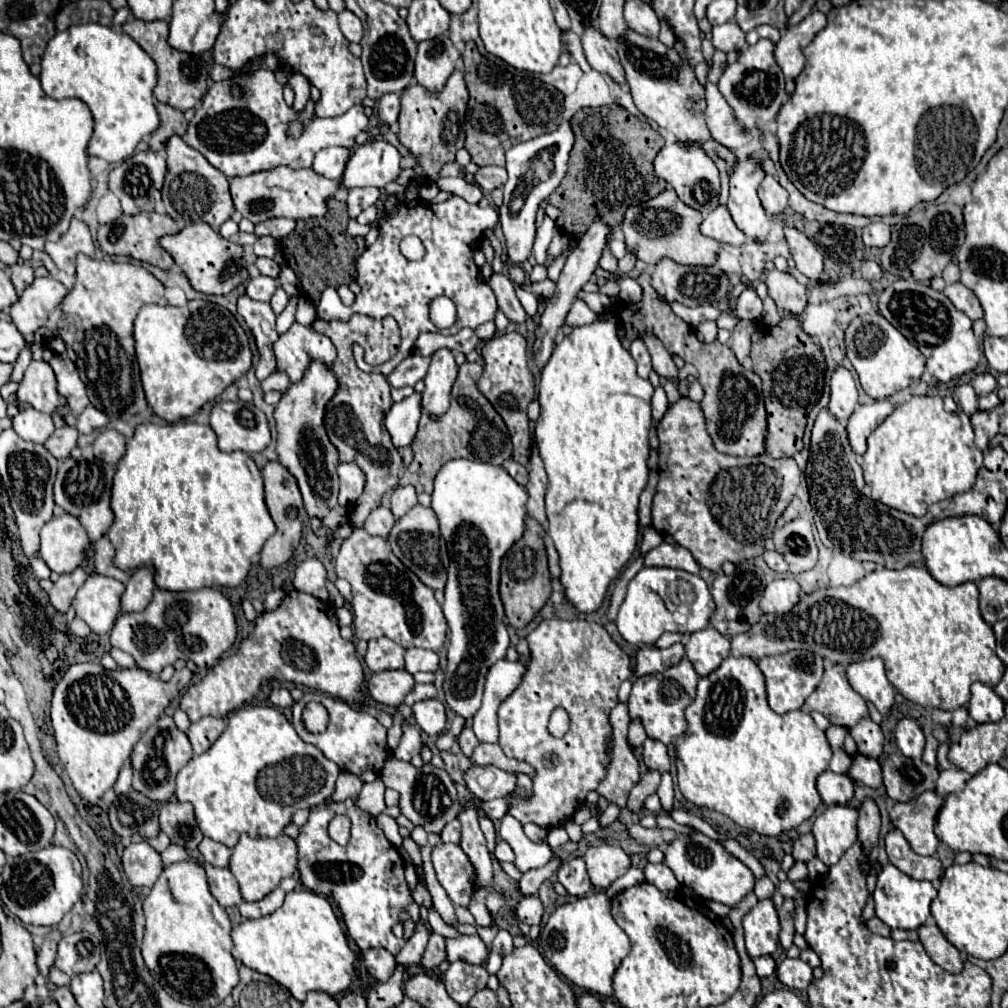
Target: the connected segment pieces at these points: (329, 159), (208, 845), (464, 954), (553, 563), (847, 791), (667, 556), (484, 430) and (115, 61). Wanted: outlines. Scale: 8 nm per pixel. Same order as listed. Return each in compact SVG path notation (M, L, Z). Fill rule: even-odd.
M327 147L327 149L321 149L315 155L313 171L315 173L321 173L325 177L341 179L343 177L343 171L345 171L345 165L349 161L349 153L351 151L345 149L345 147Z
M205 837L205 839L201 841L199 851L201 851L201 855L205 857L205 861L211 863L213 867L227 867L229 857L231 857L231 849L229 849L229 847L225 847L225 845L209 839L209 837Z
M459 935L453 939L445 939L445 953L447 961L465 961L471 965L481 965L487 957L485 943L479 939L479 935Z
M547 539L547 555L549 555L549 571L551 571L551 577L555 581L559 581L559 555L557 555L551 539Z
M825 771L817 779L817 789L825 805L845 805L855 795L853 779L847 775L839 775L833 771Z
M661 543L659 547L651 549L645 559L643 559L645 567L675 567L675 569L683 569L689 571L693 575L699 575L699 565L693 559L693 555L681 547L681 545L669 545L669 543Z
M465 361L459 369L457 381L451 391L449 411L443 417L439 417L437 421L431 421L429 417L425 417L425 413L421 415L419 429L417 429L417 435L411 445L415 457L413 457L411 465L405 469L405 473L401 475L401 485L413 485L417 489L417 493L431 495L433 479L435 479L437 471L451 459L463 457L463 459L471 459L471 461L485 461L491 465L501 465L505 459L511 457L513 445L511 445L509 431L507 431L503 419L499 417L499 413L493 409L493 405L477 389L477 379L481 377L481 373L483 373L483 367L479 363Z
M87 23L87 25L71 25L69 29L65 29L65 31L61 31L61 33L57 33L51 41L49 41L49 45L47 45L47 49L45 49L45 55L43 55L43 61L41 61L41 85L43 85L43 91L49 95L49 97L53 97L53 99L65 99L65 97L77 97L77 99L81 99L83 103L87 103L87 107L91 109L91 113L93 113L93 117L95 117L95 133L93 133L93 137L91 137L91 143L89 143L89 155L91 157L101 157L101 159L105 159L105 161L109 161L109 163L117 163L117 161L125 161L125 159L129 159L131 155L133 155L133 151L135 151L135 147L137 147L137 143L145 137L145 135L151 135L157 127L159 127L159 115L157 115L157 109L155 109L155 99L153 99L153 89L155 89L155 85L157 85L157 65L155 65L155 61L127 35L127 33L123 33L123 31L115 31L115 29L111 29L111 27L105 27L105 25L99 25L99 23Z

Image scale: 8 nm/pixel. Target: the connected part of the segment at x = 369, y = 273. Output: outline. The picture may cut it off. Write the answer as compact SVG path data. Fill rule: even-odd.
M453 197L445 203L427 203L423 199L415 199L411 203L401 203L393 215L387 219L381 219L379 223L379 237L373 245L369 245L361 257L355 259L359 277L357 283L361 287L361 293L355 297L355 303L351 307L345 307L341 303L337 289L328 287L321 295L321 301L317 305L317 317L333 321L347 321L351 315L361 313L373 319L383 319L385 315L395 317L401 329L401 345L399 353L389 359L383 365L371 367L363 361L363 349L357 343L353 345L352 352L357 361L357 367L361 371L373 371L373 373L383 373L385 377L395 371L395 367L413 353L415 341L423 331L439 331L431 319L429 319L429 303L439 297L451 297L457 305L457 323L441 331L445 335L453 335L463 327L475 329L477 325L485 321L493 321L495 311L497 311L497 301L493 289L485 281L481 281L479 269L473 261L473 251L479 247L483 239L483 229L495 227L497 225L497 211L495 207L479 207L479 205L469 205L461 197ZM405 233L417 235L427 253L421 261L409 261L401 255L399 251L399 241Z

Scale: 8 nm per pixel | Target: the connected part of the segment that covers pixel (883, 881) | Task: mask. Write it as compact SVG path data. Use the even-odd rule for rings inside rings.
M885 863L883 871L877 877L877 887L873 893L875 899L875 915L887 923L889 927L899 929L917 929L929 921L929 905L937 897L937 891L933 883L929 881L917 881L905 873L901 873L895 865Z

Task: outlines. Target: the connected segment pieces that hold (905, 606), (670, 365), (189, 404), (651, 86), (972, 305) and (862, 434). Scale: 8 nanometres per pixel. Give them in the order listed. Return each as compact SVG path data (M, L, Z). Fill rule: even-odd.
M907 565L905 569L875 569L873 573L865 575L863 579L859 579L855 585L851 587L825 587L825 589L817 589L813 593L807 593L801 597L801 601L789 611L785 613L785 617L779 617L779 615L765 615L759 623L763 623L763 631L761 631L761 625L755 625L749 633L741 633L737 637L731 639L731 655L739 657L739 655L749 655L753 657L755 661L765 657L765 655L783 655L787 651L793 651L793 649L799 649L799 651L811 651L811 653L819 653L823 659L829 659L831 663L835 665L851 665L851 663L857 663L857 661L865 661L865 659L871 659L871 657L881 657L883 663L885 663L885 671L887 671L887 679L889 683L909 701L921 705L921 707L937 707L937 709L945 709L945 711L955 711L959 707L965 707L969 703L969 687L971 683L975 681L981 681L989 687L995 687L997 681L1001 679L1001 673L1005 671L1005 665L1001 663L1001 659L995 655L995 635L993 635L993 629L991 625L987 625L981 617L981 611L979 611L979 591L977 591L977 585L975 583L961 583L957 587L947 587L947 585L941 585L939 581L935 581L929 571L923 567L923 565Z
M647 333L643 339L645 339L645 345L647 345L649 353L651 353L653 369L657 371L657 375L659 375L659 377L665 377L665 379L677 377L679 369L675 367L673 359L671 359L671 355L667 353L667 349L663 347L663 343L661 343L655 335L651 335L651 333Z
M189 301L185 307L143 305L133 335L147 403L155 415L169 423L197 413L231 383L247 375L253 363L243 327L229 309L209 301Z
M627 29L623 37L615 41L617 53L625 71L627 85L631 89L633 103L637 109L655 121L661 129L669 129L675 133L675 137L683 141L701 141L703 149L715 157L723 157L729 165L737 159L733 151L725 149L717 141L713 141L707 125L705 125L705 93L703 87L699 85L695 71L691 65L685 65L685 59L673 49L665 47L659 39L639 35L633 29Z
M953 283L953 285L947 285L943 289L945 297L963 313L967 313L973 321L975 319L981 319L983 317L983 309L981 309L981 303L977 301L975 293L971 289L967 289L965 285L961 283Z
M883 399L883 401L873 401L871 405L859 405L855 409L855 413L851 415L849 423L847 423L847 435L849 435L849 443L855 451L855 455L863 455L867 449L865 439L869 437L869 433L873 429L877 429L879 423L885 421L885 417L893 411L893 403Z

